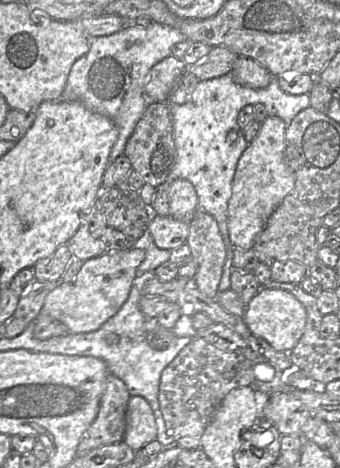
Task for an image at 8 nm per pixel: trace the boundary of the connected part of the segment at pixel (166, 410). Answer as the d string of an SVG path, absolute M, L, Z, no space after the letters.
M194 338L163 370L159 387L159 404L167 433L174 438L176 446L184 449L201 448L201 437L215 410L233 389L250 386L252 371L250 360L235 352L220 350L202 338Z

